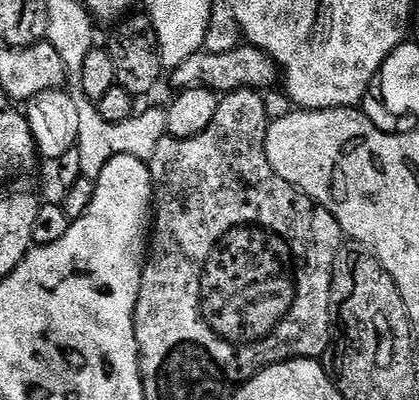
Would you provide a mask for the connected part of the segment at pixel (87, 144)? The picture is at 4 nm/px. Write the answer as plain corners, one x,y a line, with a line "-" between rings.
81,93
73,95
73,107
77,121
75,156
79,165
78,174
92,181
99,177
109,158
123,153
147,161
164,140
166,125
161,113
136,114
123,122
107,121
102,119
96,104

